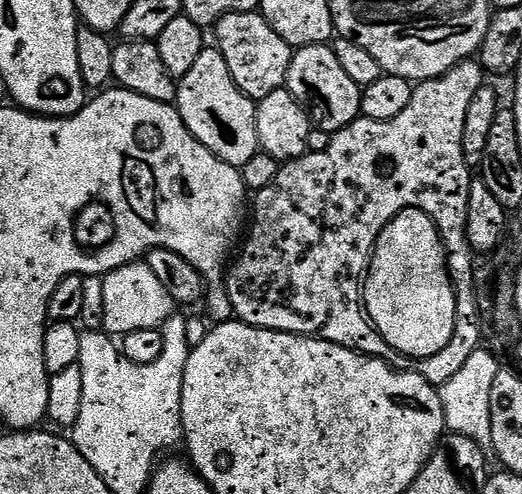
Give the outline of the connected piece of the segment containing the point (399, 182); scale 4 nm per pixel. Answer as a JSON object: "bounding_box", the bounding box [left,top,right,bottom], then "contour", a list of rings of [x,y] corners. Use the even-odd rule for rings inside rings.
{"bounding_box":[226,62,486,387],"contour":[[[479,62],[460,63],[440,79],[415,84],[410,105],[406,105],[406,109],[402,109],[394,121],[358,117],[348,127],[335,132],[330,145],[322,153],[309,151],[302,158],[283,164],[278,177],[274,177],[266,189],[255,192],[256,216],[250,219],[252,232],[249,235],[247,232],[239,248],[240,256],[238,251],[226,271],[226,300],[236,314],[233,316],[251,327],[319,337],[343,347],[351,347],[362,355],[383,360],[397,371],[414,370],[435,387],[450,381],[466,365],[471,353],[481,346],[480,315],[474,291],[474,253],[466,231],[474,175],[464,156],[462,133],[466,129],[466,109],[470,109],[470,100],[485,83],[486,72]],[[406,209],[424,210],[436,222],[456,301],[452,339],[440,353],[415,360],[415,363],[384,341],[365,314],[361,298],[362,284],[379,235],[398,213]]]}

